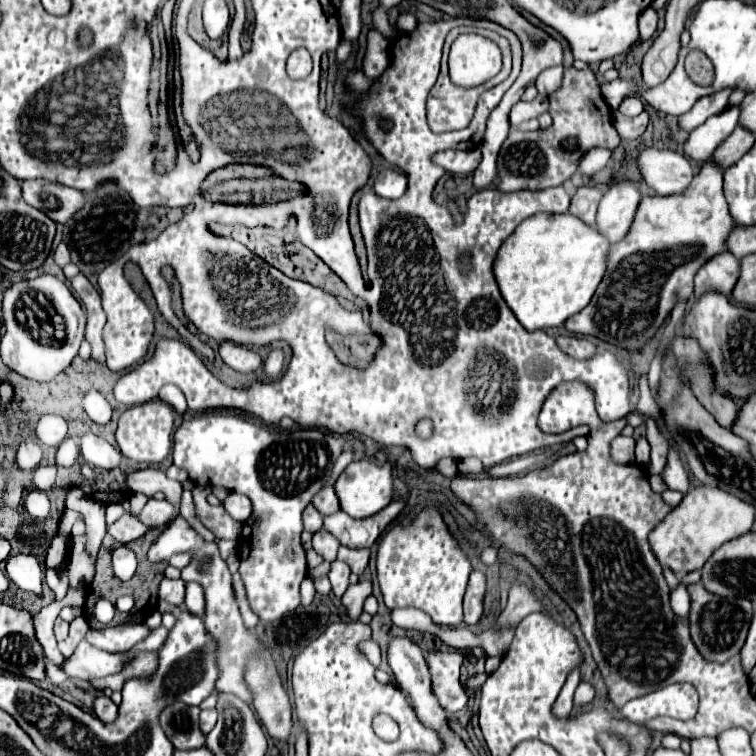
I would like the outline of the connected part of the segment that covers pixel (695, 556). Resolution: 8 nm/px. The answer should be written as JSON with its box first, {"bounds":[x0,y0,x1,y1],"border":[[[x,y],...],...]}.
{"bounds":[649,486,755,576],"border":[[[699,486],[691,488],[679,506],[669,512],[669,516],[653,528],[649,534],[651,548],[657,560],[663,566],[669,566],[675,574],[683,576],[687,572],[703,568],[703,564],[711,558],[711,554],[725,544],[727,540],[739,538],[753,528],[755,508],[745,500],[731,496],[729,492],[715,486]]]}

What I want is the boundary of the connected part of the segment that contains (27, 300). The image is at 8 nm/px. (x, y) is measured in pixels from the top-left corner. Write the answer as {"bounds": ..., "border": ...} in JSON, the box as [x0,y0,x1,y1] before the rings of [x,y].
{"bounds":[1,274,85,382],"border":[[[43,274],[33,280],[21,280],[5,290],[1,358],[17,374],[35,382],[51,382],[73,362],[83,338],[85,312],[55,276]]]}

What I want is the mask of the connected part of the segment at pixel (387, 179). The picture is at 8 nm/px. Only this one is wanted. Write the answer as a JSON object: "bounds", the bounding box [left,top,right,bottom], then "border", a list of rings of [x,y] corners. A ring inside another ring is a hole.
{"bounds":[373,168,407,200],"border":[[[383,168],[375,176],[373,188],[375,188],[377,196],[389,198],[389,200],[397,200],[407,190],[407,176],[401,174],[401,172],[395,172],[393,168]]]}

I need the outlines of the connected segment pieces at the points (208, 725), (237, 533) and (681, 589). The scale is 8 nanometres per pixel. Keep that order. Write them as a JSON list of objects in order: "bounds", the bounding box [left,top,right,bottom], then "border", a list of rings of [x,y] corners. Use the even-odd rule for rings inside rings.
[{"bounds":[201,710,217,734],"border":[[[203,710],[201,712],[201,730],[205,734],[211,732],[211,728],[215,726],[215,722],[217,722],[217,712],[215,710]]]},{"bounds":[193,486,243,540],"border":[[[195,486],[193,488],[193,500],[197,506],[197,516],[201,518],[201,522],[221,540],[221,538],[229,538],[229,540],[239,540],[241,538],[241,530],[243,524],[233,520],[227,510],[219,504],[219,506],[211,506],[205,498],[203,498],[203,488]]]},{"bounds":[671,582,689,616],"border":[[[679,582],[677,588],[673,588],[673,592],[671,592],[671,608],[679,616],[689,614],[689,592],[687,592],[687,586],[683,582]]]}]

